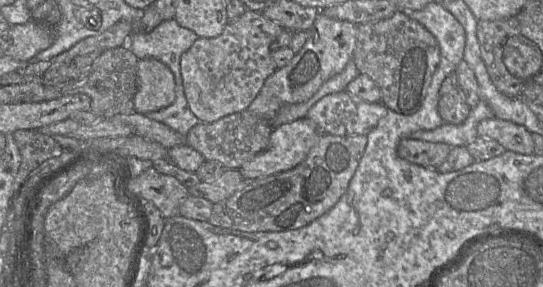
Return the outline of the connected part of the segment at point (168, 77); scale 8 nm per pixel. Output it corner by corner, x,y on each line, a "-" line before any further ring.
146,58
138,60
138,88
134,110
146,114
168,107
175,101
175,79
163,62

